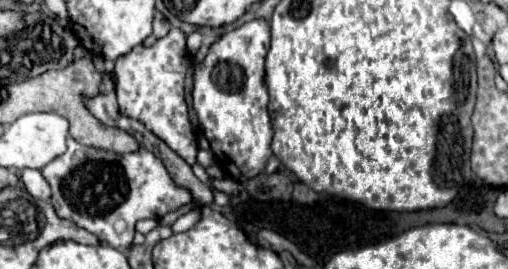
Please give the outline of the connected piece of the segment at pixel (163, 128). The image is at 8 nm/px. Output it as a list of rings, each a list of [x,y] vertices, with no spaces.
[[[179,28],[157,40],[153,46],[137,46],[129,54],[115,60],[115,90],[117,102],[125,116],[141,120],[153,134],[175,150],[187,164],[195,164],[197,140],[187,116],[187,104],[183,94],[185,72],[189,68],[189,52],[185,48],[185,34]]]

